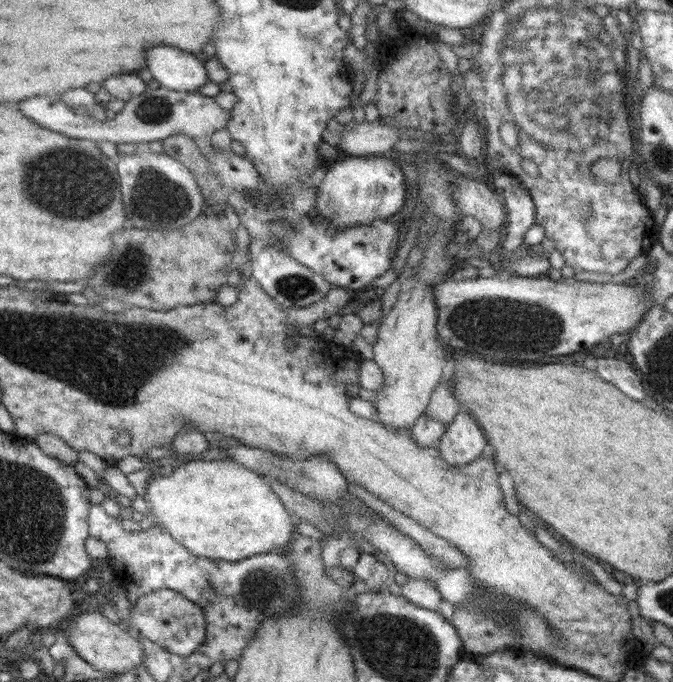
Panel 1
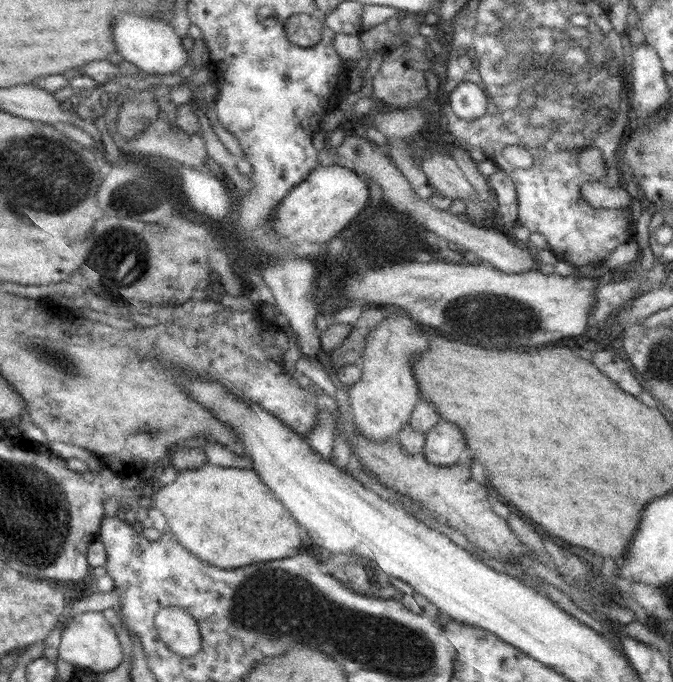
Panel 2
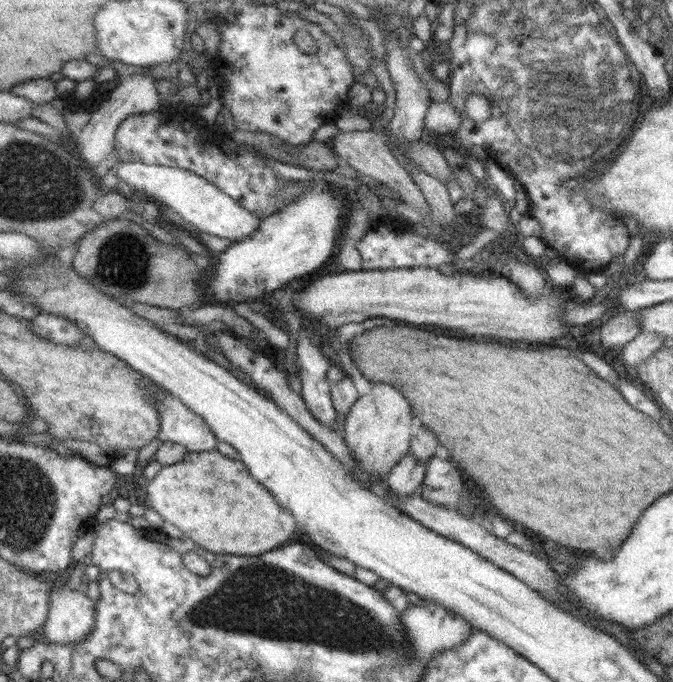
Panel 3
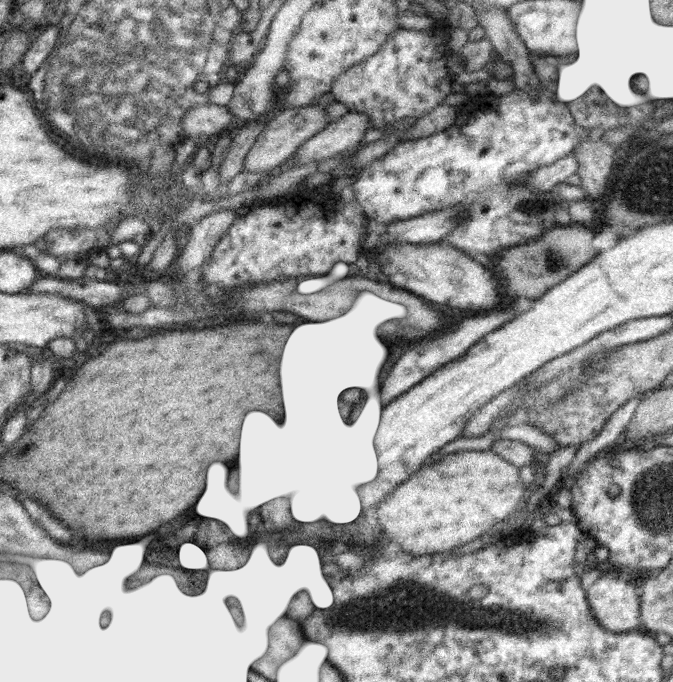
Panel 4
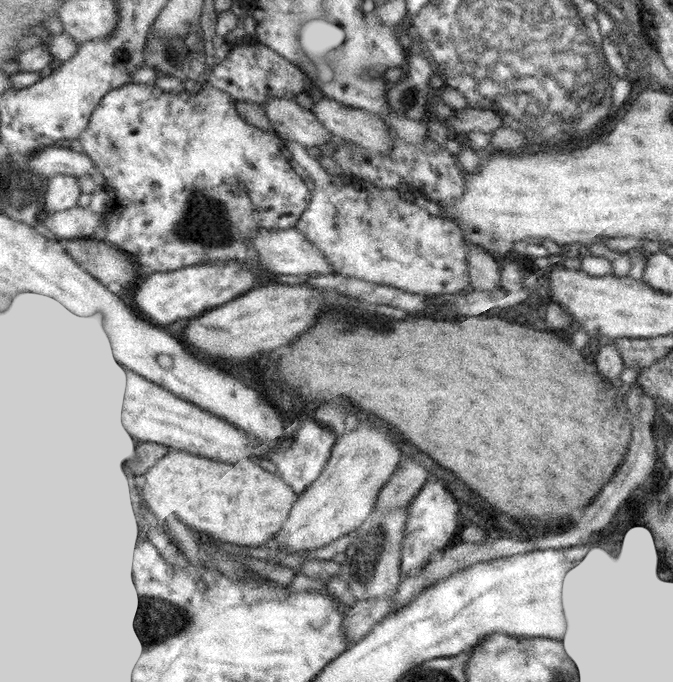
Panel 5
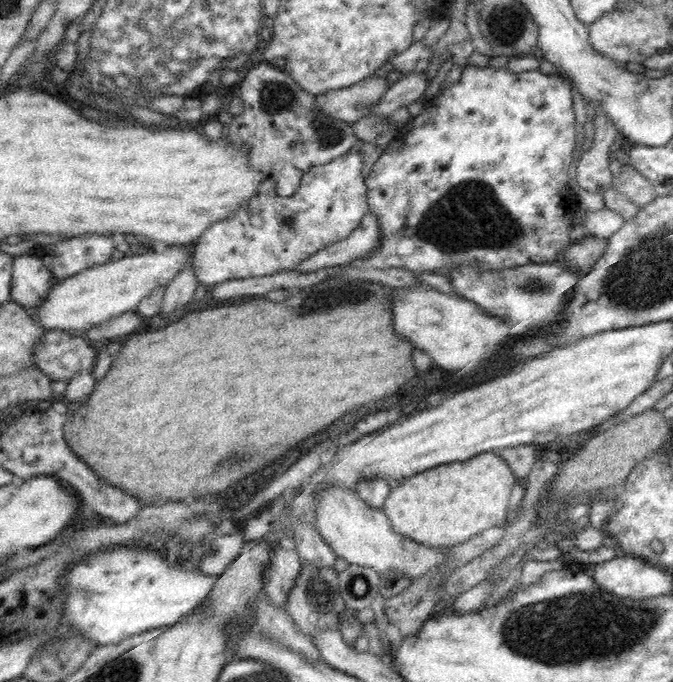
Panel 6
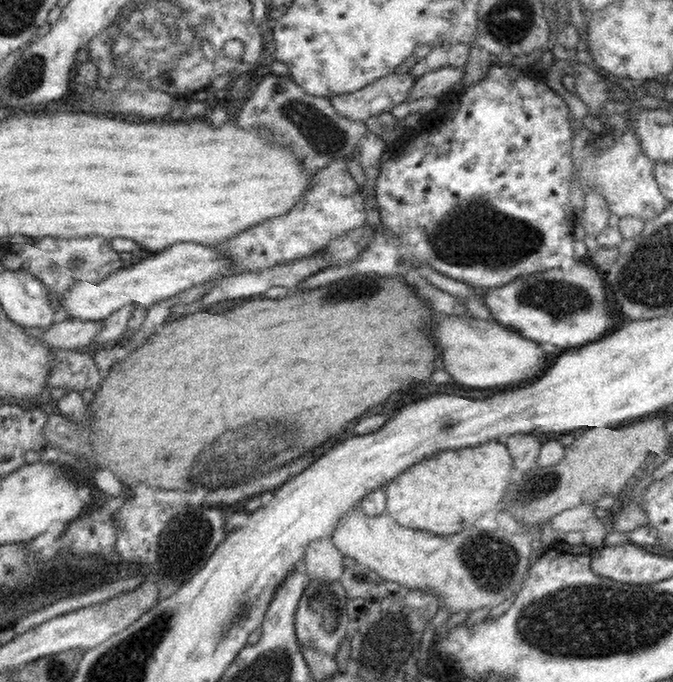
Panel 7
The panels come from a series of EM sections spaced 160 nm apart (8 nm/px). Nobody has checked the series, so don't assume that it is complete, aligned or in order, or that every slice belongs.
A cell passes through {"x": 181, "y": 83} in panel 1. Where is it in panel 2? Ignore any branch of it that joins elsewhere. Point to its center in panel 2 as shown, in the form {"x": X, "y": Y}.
{"x": 149, "y": 43}

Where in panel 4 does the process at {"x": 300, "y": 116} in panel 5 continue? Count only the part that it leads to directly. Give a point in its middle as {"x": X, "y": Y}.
{"x": 343, "y": 135}

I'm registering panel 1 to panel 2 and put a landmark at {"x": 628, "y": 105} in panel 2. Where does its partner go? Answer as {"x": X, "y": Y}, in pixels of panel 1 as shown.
{"x": 636, "y": 113}

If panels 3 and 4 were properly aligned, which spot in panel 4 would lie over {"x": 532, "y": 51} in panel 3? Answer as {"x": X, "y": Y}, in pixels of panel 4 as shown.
{"x": 140, "y": 51}

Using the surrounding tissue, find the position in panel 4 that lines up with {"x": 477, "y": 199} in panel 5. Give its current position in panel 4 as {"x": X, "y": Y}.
{"x": 188, "y": 195}

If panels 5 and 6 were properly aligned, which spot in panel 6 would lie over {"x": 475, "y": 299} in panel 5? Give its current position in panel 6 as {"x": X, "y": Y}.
{"x": 197, "y": 290}

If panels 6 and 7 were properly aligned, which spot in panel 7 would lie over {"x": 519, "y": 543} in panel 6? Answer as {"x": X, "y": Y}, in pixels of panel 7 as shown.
{"x": 518, "y": 536}

